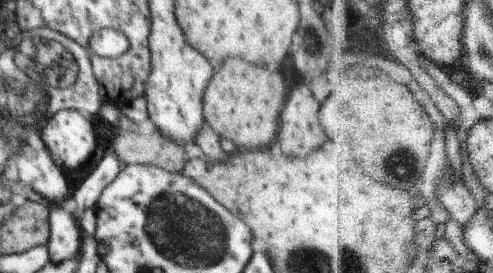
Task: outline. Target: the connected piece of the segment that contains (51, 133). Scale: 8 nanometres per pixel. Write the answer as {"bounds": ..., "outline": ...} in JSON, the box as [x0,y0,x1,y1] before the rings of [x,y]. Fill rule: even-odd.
{"bounds":[40,109,96,170],"outline":[[[64,109],[46,121],[40,137],[59,167],[72,170],[92,157],[96,136],[89,118],[76,109]]]}

